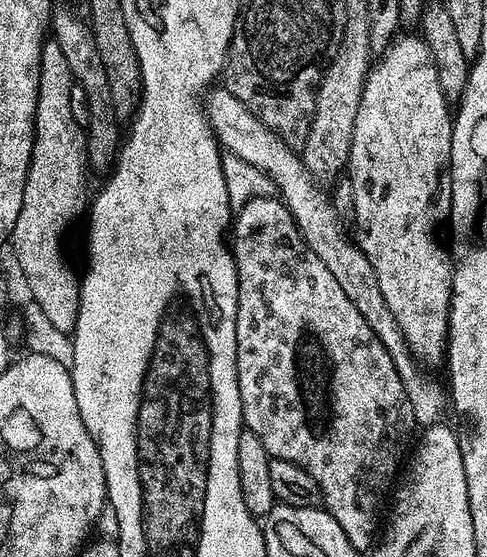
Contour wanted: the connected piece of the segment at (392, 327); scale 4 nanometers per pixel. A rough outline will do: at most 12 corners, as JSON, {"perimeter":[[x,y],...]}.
{"perimeter":[[223,85],[221,148],[271,179],[300,236],[390,353],[421,428],[446,391],[412,358],[374,269],[303,158]]}

